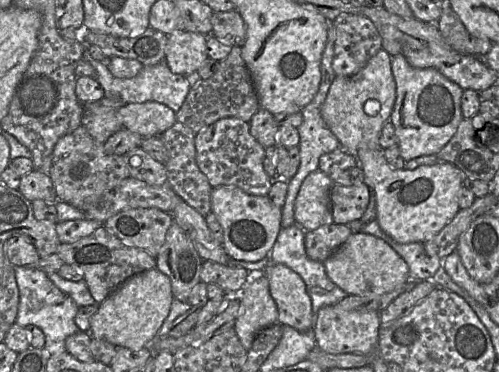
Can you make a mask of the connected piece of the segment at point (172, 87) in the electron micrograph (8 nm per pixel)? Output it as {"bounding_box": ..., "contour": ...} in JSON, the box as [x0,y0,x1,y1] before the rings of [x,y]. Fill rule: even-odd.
{"bounding_box":[84,44,190,113],"contour":[[[86,44],[84,45],[84,58],[95,69],[95,78],[104,90],[104,97],[113,101],[122,102],[122,105],[153,101],[166,105],[172,109],[174,113],[179,111],[190,90],[190,86],[185,76],[171,72],[165,58],[156,65],[144,66],[136,76],[130,79],[122,79],[116,78],[111,74],[107,68],[106,62],[100,62],[92,58],[88,54],[88,46],[86,46]]]}

